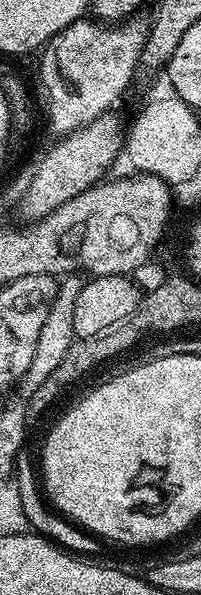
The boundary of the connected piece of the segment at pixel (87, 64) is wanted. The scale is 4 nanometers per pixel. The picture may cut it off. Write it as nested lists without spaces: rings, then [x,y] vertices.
[[[85,18],[67,26],[58,36],[52,36],[40,49],[45,108],[49,111],[49,124],[57,134],[68,134],[87,126],[110,111],[113,103],[128,90],[133,75],[138,75],[140,52],[147,35],[146,22],[137,19],[130,19],[120,26],[102,26]]]

